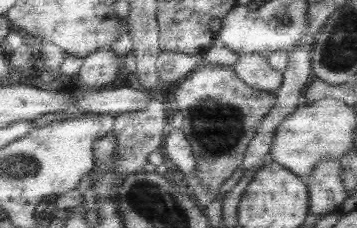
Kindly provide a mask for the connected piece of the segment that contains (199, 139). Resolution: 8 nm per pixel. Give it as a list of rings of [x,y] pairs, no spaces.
[[[207,63],[197,66],[197,69],[178,83],[173,94],[173,111],[179,111],[183,116],[183,133],[191,143],[191,152],[196,158],[196,174],[194,179],[210,189],[220,186],[237,170],[242,163],[247,146],[255,137],[257,128],[276,102],[276,96],[271,92],[255,90],[244,84],[235,75],[231,66]]]

